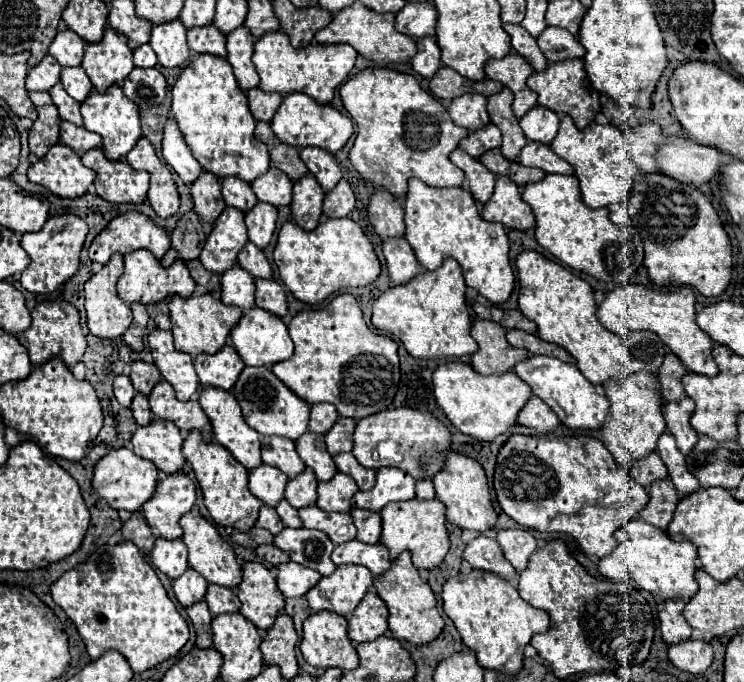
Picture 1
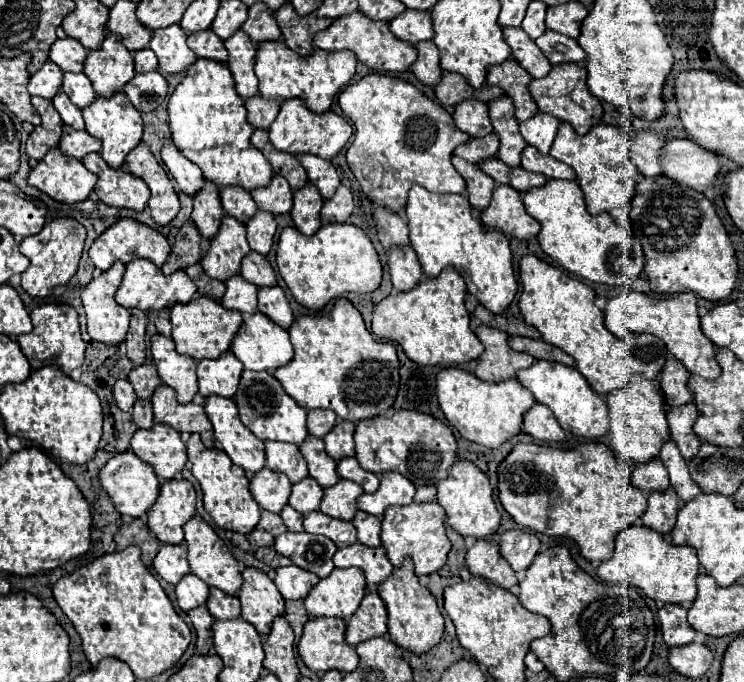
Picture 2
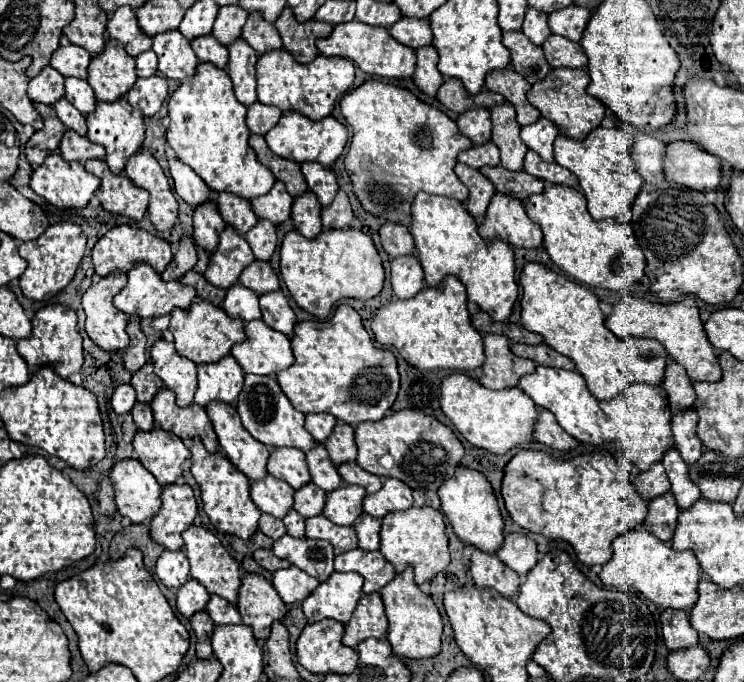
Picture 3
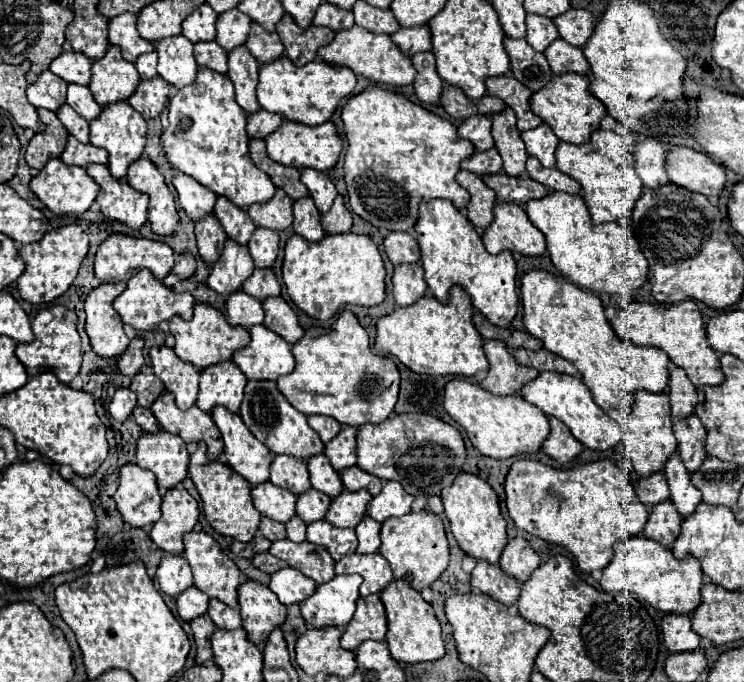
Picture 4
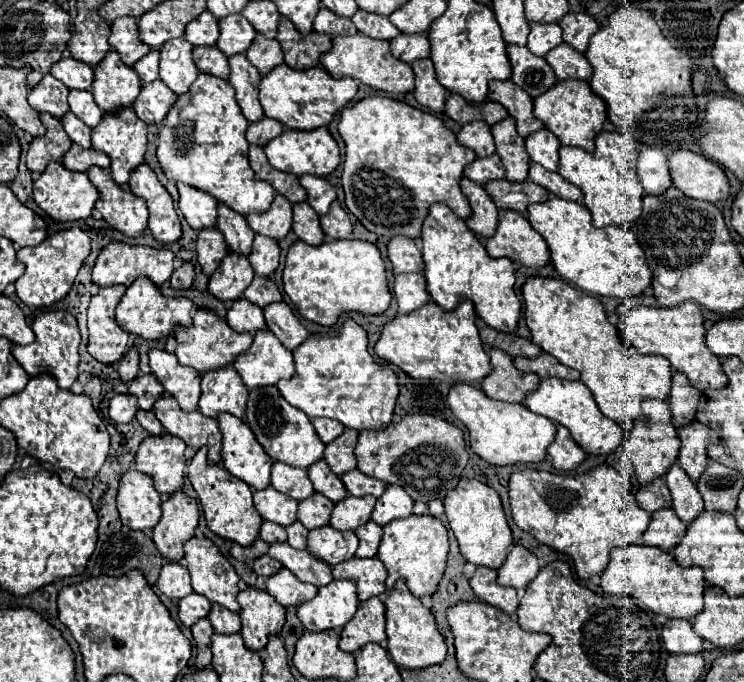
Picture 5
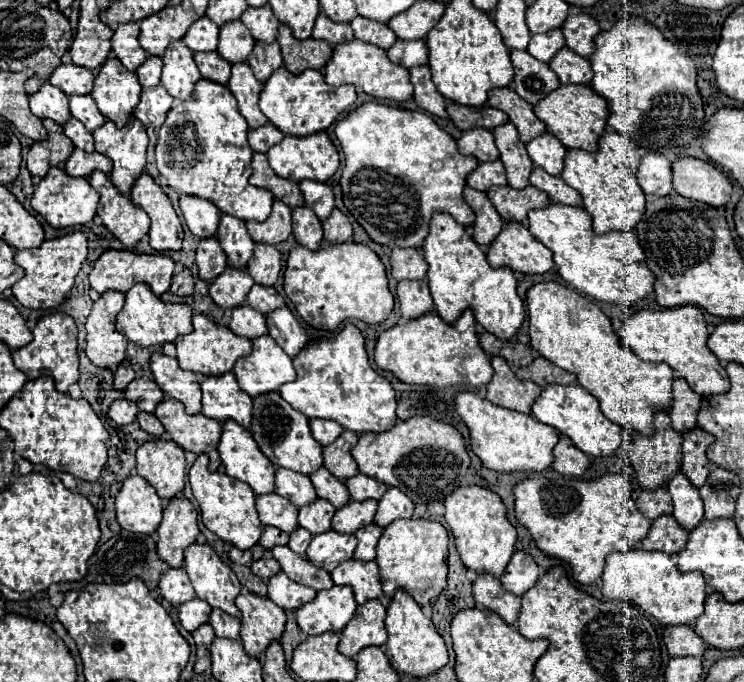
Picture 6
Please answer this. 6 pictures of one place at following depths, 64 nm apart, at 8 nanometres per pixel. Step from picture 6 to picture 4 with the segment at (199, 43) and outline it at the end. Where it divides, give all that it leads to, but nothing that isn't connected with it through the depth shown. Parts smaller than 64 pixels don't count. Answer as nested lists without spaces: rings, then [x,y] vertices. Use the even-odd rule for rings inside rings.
[[[202,4],[194,14],[190,14],[182,24],[182,34],[192,42],[210,42],[216,38],[216,18],[218,14],[212,12],[208,4]]]

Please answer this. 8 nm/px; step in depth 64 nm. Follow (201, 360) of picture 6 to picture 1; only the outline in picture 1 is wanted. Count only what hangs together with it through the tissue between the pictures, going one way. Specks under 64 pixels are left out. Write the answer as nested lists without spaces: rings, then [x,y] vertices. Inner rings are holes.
[[[212,294],[204,296],[190,296],[190,298],[172,298],[168,304],[170,308],[170,320],[172,320],[172,334],[174,334],[174,344],[176,350],[186,352],[190,356],[198,354],[216,354],[220,348],[228,344],[230,330],[238,324],[242,310],[224,306],[220,300],[216,300]]]

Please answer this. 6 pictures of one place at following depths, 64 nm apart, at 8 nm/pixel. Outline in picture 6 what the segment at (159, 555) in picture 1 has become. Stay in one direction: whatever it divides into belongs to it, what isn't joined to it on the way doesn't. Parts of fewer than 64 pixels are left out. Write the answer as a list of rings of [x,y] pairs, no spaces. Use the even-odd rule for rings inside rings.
[[[168,568],[160,578],[160,594],[162,598],[172,604],[174,608],[182,606],[184,602],[194,598],[194,588],[188,580],[188,574],[184,568]]]

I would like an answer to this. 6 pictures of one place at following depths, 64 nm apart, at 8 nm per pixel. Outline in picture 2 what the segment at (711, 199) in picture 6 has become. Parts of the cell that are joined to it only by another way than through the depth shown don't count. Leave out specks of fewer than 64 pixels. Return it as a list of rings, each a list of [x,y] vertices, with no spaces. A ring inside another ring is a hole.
[[[666,140],[660,162],[664,176],[702,192],[716,180],[722,160],[692,140]]]

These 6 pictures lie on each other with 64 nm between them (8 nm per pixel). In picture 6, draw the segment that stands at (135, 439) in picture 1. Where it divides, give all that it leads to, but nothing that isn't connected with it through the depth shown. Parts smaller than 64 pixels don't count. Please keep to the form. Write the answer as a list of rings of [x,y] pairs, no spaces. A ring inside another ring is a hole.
[[[172,440],[146,442],[136,450],[136,472],[156,488],[162,500],[176,498],[184,488],[184,450]]]

